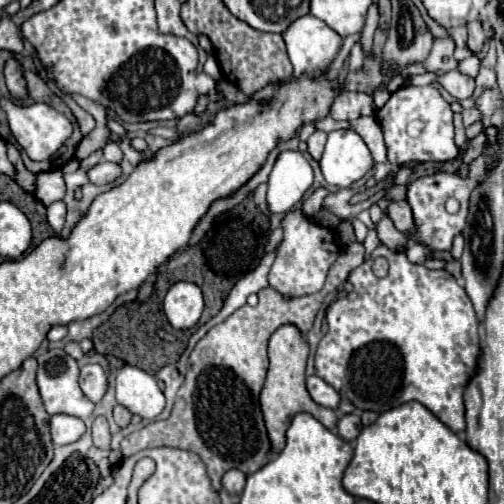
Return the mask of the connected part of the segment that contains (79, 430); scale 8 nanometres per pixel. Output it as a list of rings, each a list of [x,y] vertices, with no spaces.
[[[52,416],[50,418],[50,434],[54,444],[70,444],[76,442],[84,434],[86,426],[76,416]]]

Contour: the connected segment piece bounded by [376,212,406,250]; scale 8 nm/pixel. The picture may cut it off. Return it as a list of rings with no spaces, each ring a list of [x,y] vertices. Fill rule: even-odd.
[[[384,212],[382,220],[378,222],[376,226],[376,232],[378,232],[378,238],[384,246],[392,248],[392,250],[402,250],[406,246],[406,236],[402,232],[396,230],[396,226],[392,224],[392,220],[388,220],[388,214]]]

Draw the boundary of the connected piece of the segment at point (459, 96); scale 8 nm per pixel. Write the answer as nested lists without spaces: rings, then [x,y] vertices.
[[[450,70],[444,76],[438,78],[438,82],[456,98],[456,100],[464,100],[470,98],[474,94],[474,78],[468,78],[464,74],[460,74],[458,70]]]

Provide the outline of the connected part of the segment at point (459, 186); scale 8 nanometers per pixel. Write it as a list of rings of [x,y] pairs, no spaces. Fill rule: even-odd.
[[[488,128],[488,148],[472,162],[470,166],[470,176],[466,180],[462,180],[458,174],[448,174],[448,172],[436,172],[436,174],[430,174],[430,176],[422,176],[418,178],[416,182],[412,182],[408,186],[408,204],[412,206],[412,212],[414,212],[414,220],[416,220],[416,242],[420,244],[426,244],[430,246],[434,252],[438,250],[450,250],[452,248],[452,238],[462,232],[464,224],[466,224],[466,216],[468,216],[468,196],[472,192],[472,188],[484,178],[486,170],[490,170],[494,166],[494,150],[496,150],[496,144],[494,142],[494,136],[496,136],[496,130],[494,128]],[[448,198],[456,198],[460,202],[460,212],[456,214],[448,214],[446,212],[446,200]]]

